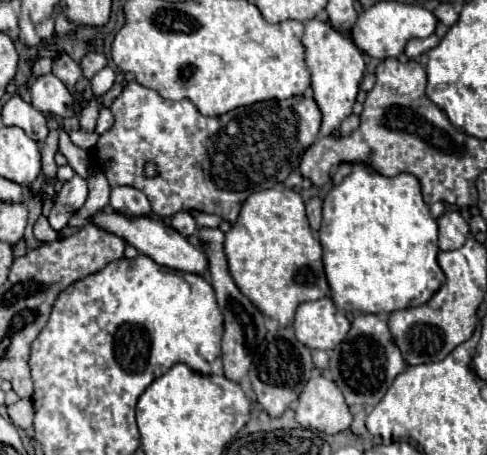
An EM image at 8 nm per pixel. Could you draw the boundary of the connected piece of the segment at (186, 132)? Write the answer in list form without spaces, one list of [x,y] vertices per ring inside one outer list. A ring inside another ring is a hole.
[[[136,81],[128,83],[120,97],[112,103],[110,111],[114,113],[116,121],[110,131],[100,135],[96,155],[100,155],[102,159],[110,159],[110,167],[104,171],[104,175],[108,177],[112,187],[138,187],[146,193],[152,211],[160,217],[172,217],[176,211],[202,211],[222,215],[226,221],[238,219],[242,203],[248,199],[250,193],[272,189],[298,169],[306,147],[310,147],[318,139],[322,123],[322,113],[316,101],[302,95],[284,101],[270,99],[248,107],[238,107],[218,117],[206,117],[196,109],[192,101],[162,99],[156,91],[142,87]],[[148,161],[154,161],[158,165],[158,177],[154,179],[146,179],[142,175],[142,167]]]

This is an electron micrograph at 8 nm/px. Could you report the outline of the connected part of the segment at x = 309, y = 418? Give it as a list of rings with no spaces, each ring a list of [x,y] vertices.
[[[318,375],[312,377],[298,395],[296,421],[306,429],[318,429],[334,435],[350,427],[352,415],[336,383]]]

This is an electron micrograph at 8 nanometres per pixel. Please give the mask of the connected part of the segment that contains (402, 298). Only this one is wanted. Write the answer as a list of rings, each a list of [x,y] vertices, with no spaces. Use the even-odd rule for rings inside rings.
[[[354,171],[324,197],[322,261],[332,301],[350,313],[392,313],[424,305],[444,283],[438,265],[438,225],[412,173],[384,177]]]

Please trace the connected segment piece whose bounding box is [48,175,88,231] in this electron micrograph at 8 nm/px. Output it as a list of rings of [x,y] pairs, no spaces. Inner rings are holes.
[[[74,175],[70,181],[64,183],[62,191],[56,195],[56,203],[48,215],[52,229],[60,231],[62,227],[66,227],[72,213],[78,211],[86,199],[88,199],[88,183],[80,175]]]

